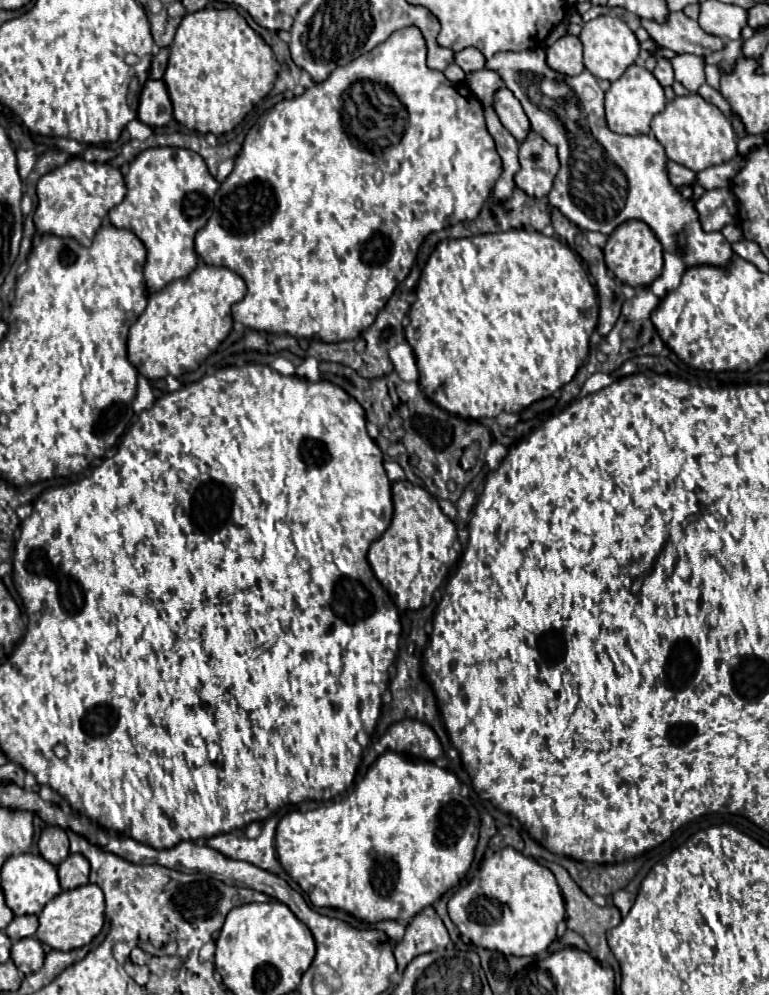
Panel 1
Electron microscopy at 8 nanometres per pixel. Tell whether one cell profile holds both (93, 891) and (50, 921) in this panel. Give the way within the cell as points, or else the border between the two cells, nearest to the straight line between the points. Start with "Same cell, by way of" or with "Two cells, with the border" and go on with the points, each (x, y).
Same cell, by way of (82, 896), (62, 922)

